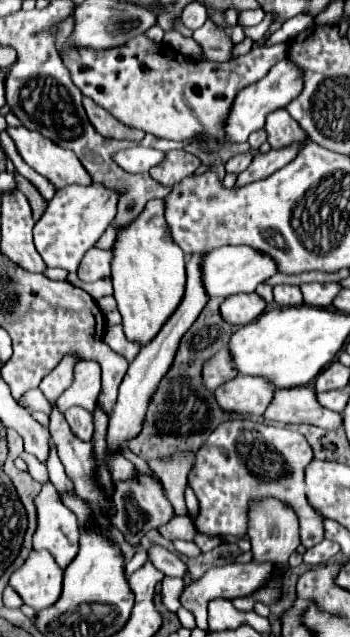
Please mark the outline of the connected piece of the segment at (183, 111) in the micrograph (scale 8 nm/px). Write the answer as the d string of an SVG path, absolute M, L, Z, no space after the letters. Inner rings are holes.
M73 16L59 22L55 48L83 96L89 96L125 126L157 138L193 142L203 146L209 154L215 152L215 144L227 146L223 128L237 92L263 78L273 64L287 58L287 42L253 48L233 62L219 64L181 56L179 52L173 52L173 48L165 48L165 44L155 44L145 34L135 36L121 48L77 48L75 44L69 44L71 32Z

